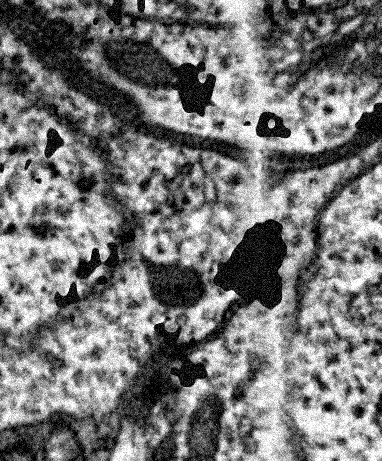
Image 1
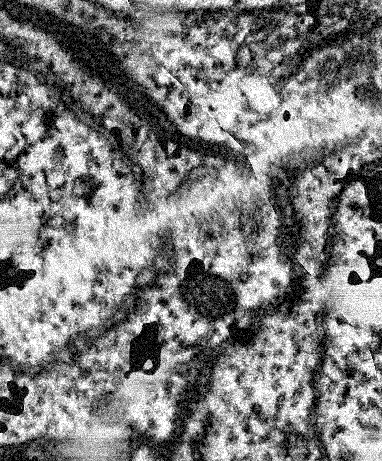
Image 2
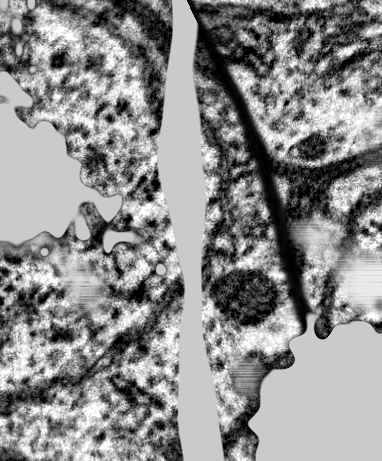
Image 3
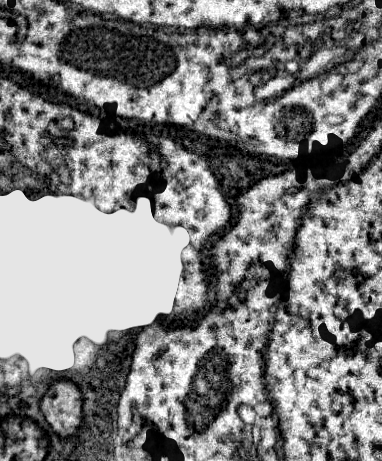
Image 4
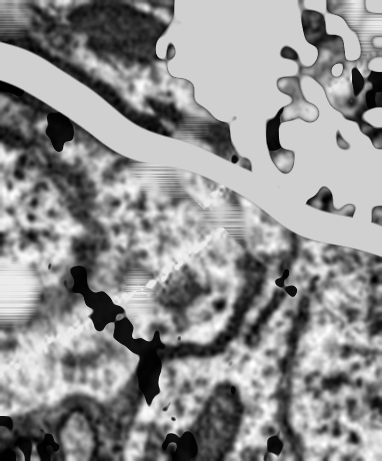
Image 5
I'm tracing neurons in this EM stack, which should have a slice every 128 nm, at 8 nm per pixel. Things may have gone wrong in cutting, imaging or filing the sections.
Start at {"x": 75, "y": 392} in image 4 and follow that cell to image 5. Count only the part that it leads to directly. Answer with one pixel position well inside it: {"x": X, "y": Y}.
{"x": 77, "y": 437}

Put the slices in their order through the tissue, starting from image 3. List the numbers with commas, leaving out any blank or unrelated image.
3, 2, 1, 5, 4

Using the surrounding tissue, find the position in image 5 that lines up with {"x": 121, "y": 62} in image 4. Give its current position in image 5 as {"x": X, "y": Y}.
{"x": 114, "y": 37}

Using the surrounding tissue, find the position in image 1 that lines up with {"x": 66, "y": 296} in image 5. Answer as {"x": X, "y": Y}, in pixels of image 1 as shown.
{"x": 64, "y": 282}

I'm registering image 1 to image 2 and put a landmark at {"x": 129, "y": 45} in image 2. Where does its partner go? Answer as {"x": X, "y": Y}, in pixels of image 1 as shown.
{"x": 131, "y": 38}

